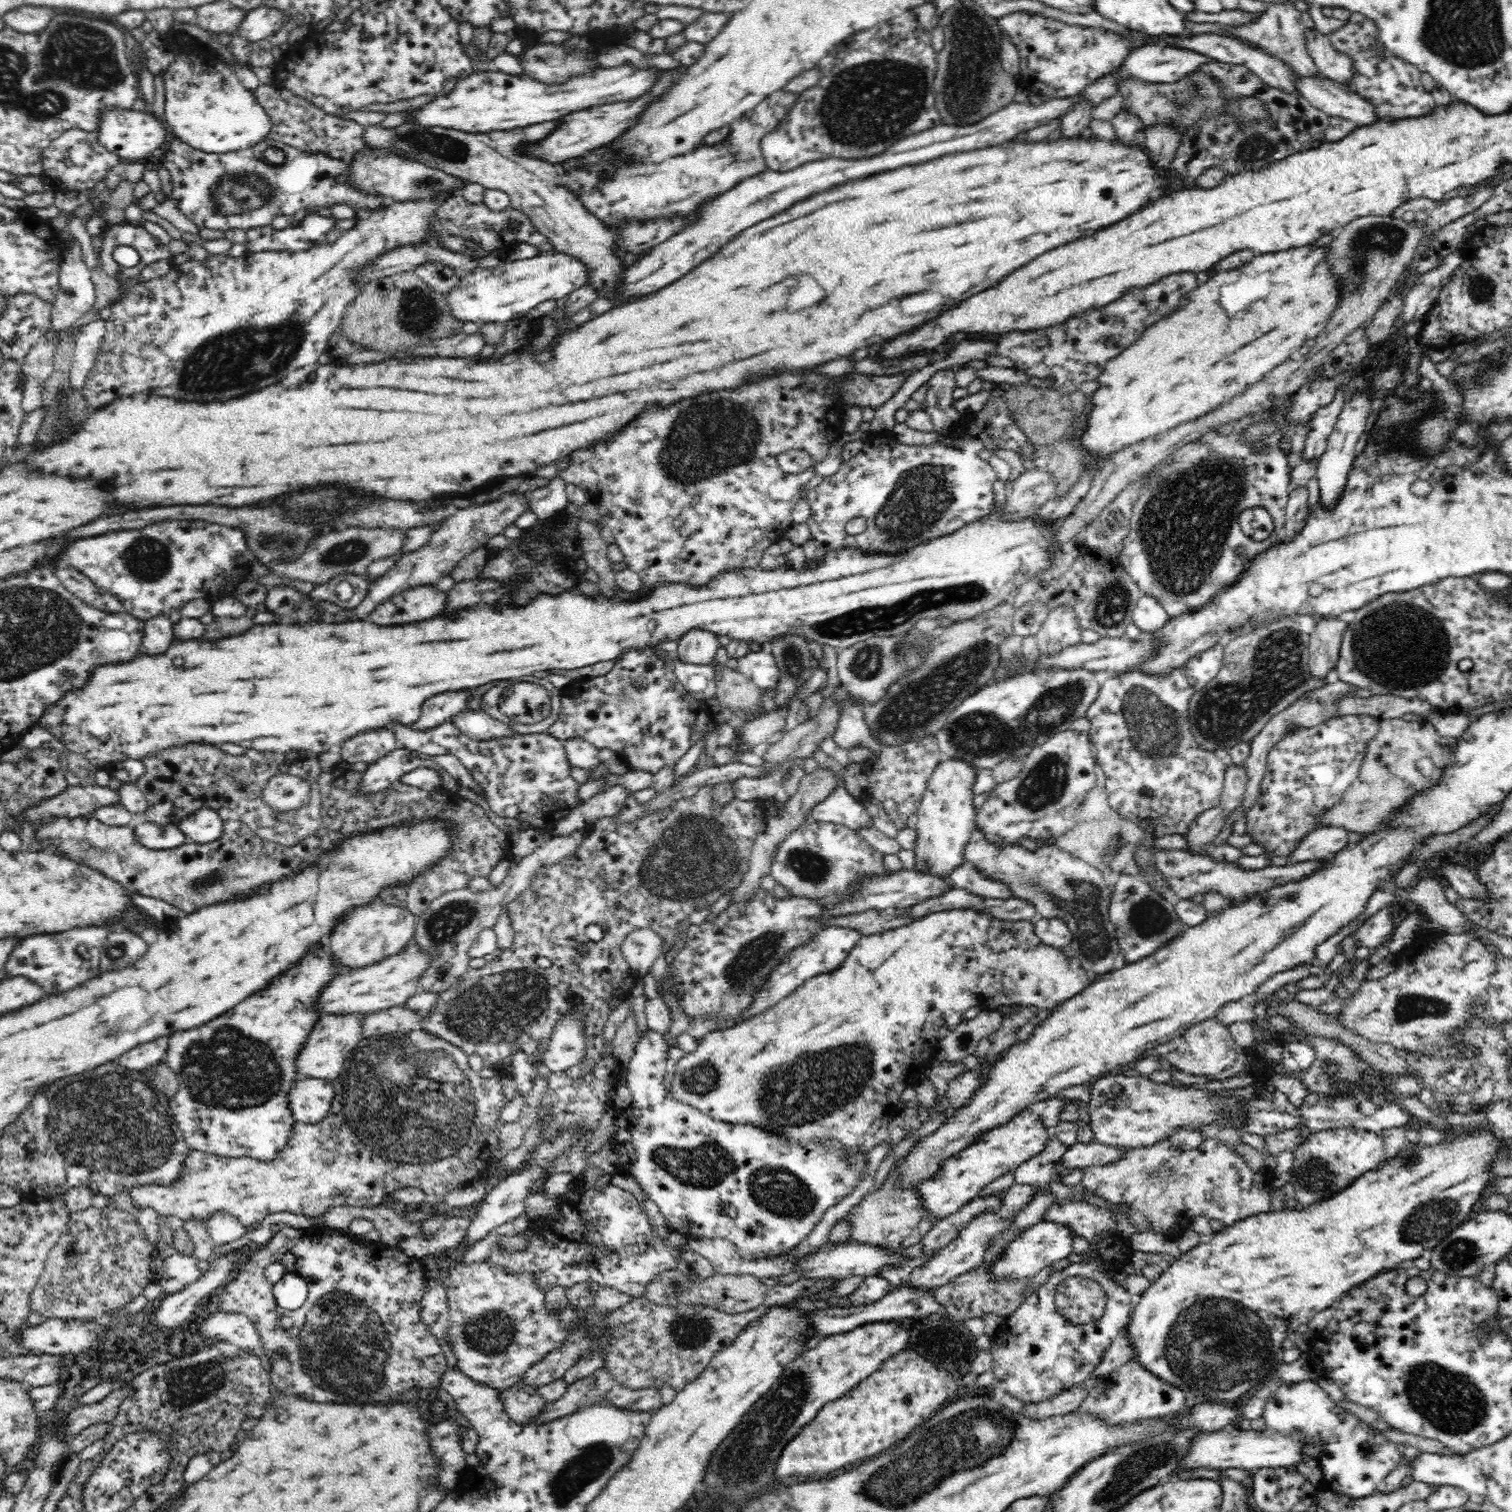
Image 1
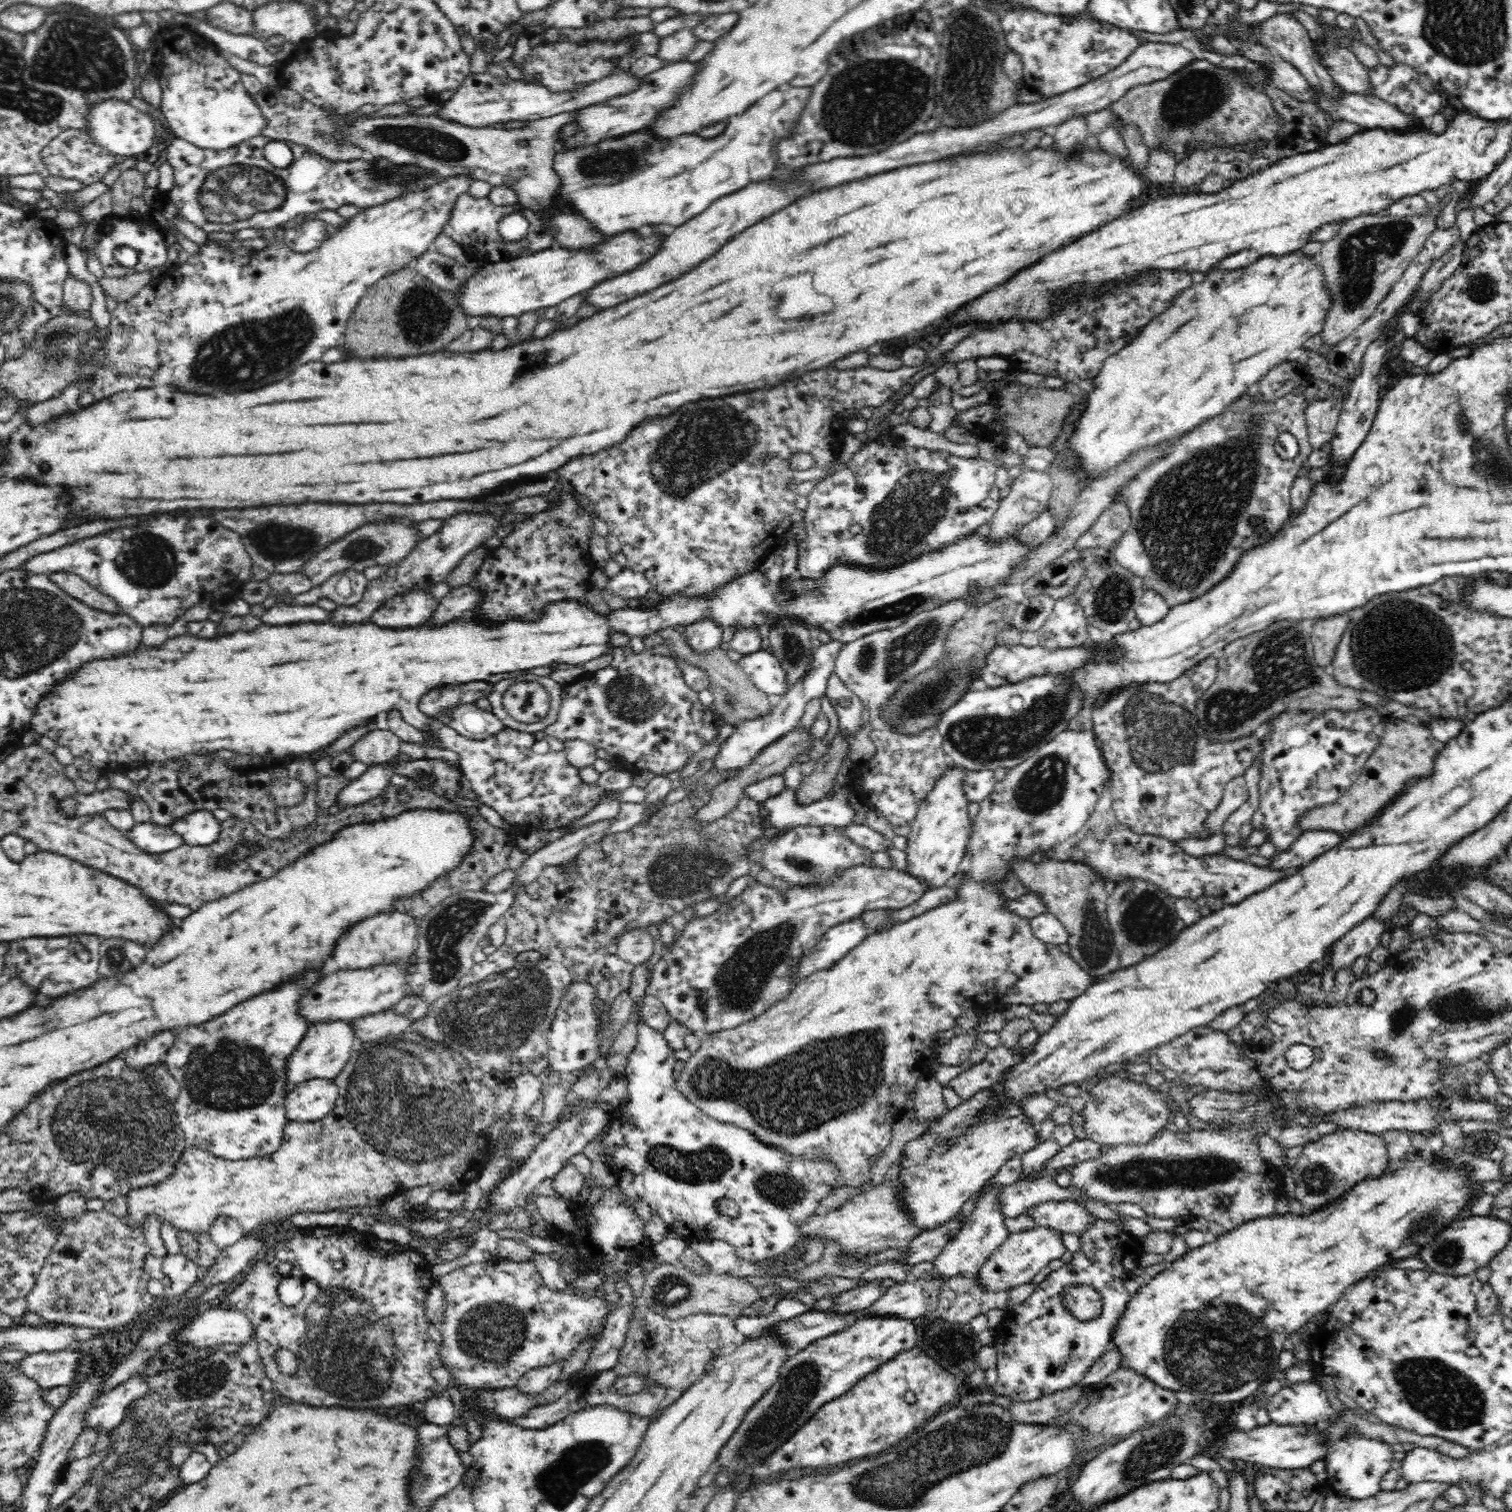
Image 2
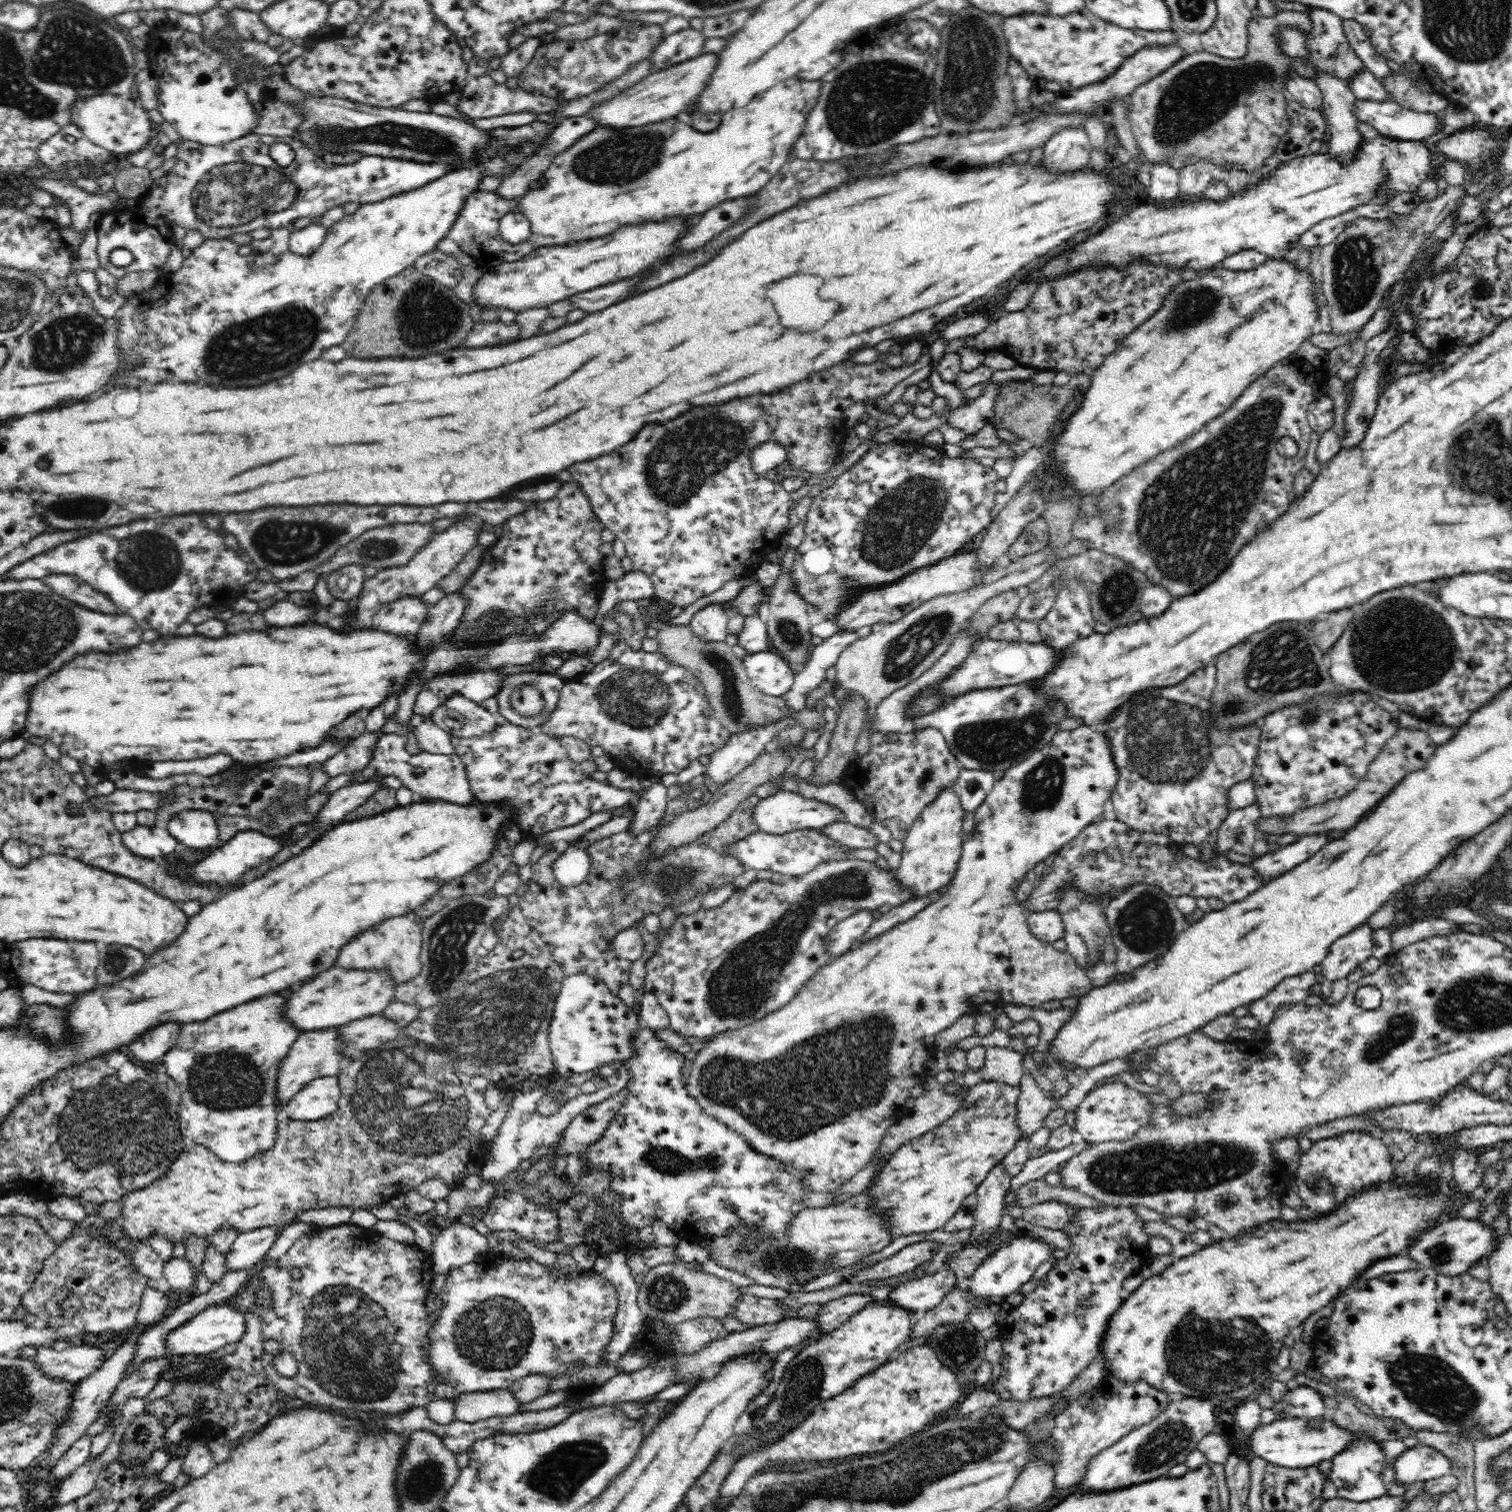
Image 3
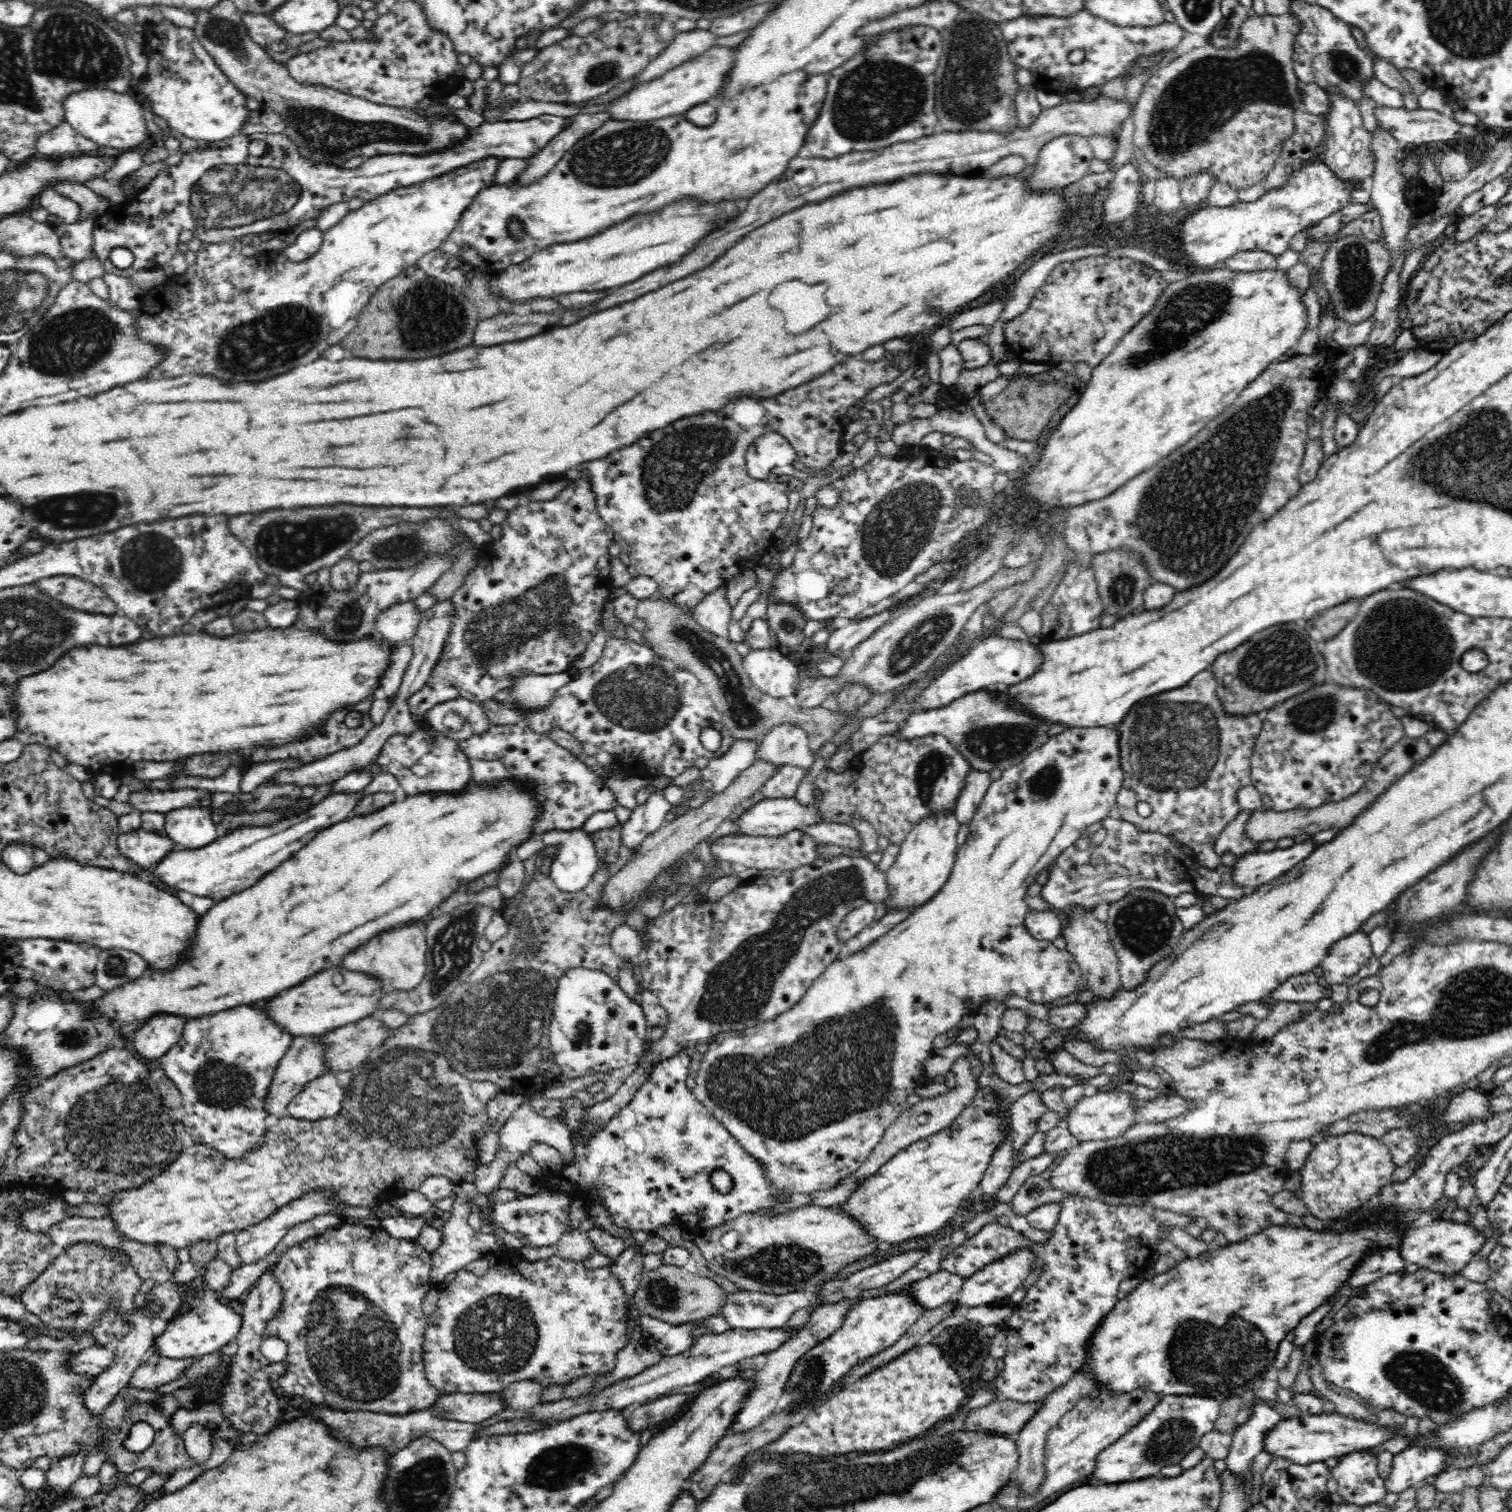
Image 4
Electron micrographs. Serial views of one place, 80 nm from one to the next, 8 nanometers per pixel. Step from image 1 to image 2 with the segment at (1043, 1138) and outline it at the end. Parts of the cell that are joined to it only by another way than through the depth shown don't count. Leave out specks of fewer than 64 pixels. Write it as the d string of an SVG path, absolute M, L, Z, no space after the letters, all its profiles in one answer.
M992 1089L979 1090L965 1103L960 1103L950 1109L938 1124L930 1124L926 1136L918 1137L905 1145L906 1158L901 1165L901 1174L906 1190L901 1200L905 1202L905 1206L915 1220L915 1225L919 1228L928 1230L928 1228L948 1222L954 1214L961 1212L963 1203L973 1194L976 1195L988 1183L988 1180L998 1174L1014 1156L1024 1156L1026 1152L1034 1150L1038 1144L1041 1144L1037 1126L1032 1125L1030 1119L1024 1114L1006 1118L1004 1112L1000 1112L998 1116L992 1116L992 1118L975 1118L978 1110L988 1106L990 1102L992 1102Z

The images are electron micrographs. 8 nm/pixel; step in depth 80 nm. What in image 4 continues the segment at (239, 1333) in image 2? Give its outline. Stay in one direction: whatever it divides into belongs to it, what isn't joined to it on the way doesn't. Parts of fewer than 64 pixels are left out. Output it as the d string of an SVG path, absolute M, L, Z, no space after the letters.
M203 1282L204 1296L197 1303L197 1307L182 1312L176 1318L170 1320L165 1332L155 1340L157 1344L156 1352L166 1358L200 1358L204 1354L218 1352L221 1348L236 1340L242 1328L243 1316L234 1311L232 1306L228 1306L222 1300L214 1297L215 1292Z

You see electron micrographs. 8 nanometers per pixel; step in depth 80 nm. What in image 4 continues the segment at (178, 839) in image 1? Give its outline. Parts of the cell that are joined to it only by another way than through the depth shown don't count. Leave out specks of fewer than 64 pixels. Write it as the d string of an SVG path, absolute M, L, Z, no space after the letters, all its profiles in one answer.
M142 828L121 833L117 838L120 852L142 868L155 868L174 850L175 841L163 832L148 832Z

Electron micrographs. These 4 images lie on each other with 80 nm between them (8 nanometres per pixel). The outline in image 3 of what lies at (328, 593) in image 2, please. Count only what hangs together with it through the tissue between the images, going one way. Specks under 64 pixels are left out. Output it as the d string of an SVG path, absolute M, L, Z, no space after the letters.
M348 565L330 573L326 578L326 586L335 599L349 601L359 596L365 580L362 567Z

